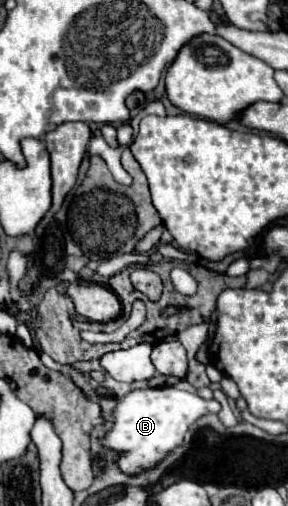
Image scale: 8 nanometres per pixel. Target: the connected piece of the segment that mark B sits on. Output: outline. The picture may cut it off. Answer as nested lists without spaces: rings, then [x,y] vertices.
[[[146,387],[134,389],[118,399],[112,417],[114,423],[110,431],[100,437],[104,449],[118,453],[116,465],[126,475],[138,475],[160,465],[176,447],[182,445],[188,427],[204,415],[220,413],[220,403],[216,399],[202,399],[196,393],[188,393],[176,387]]]

